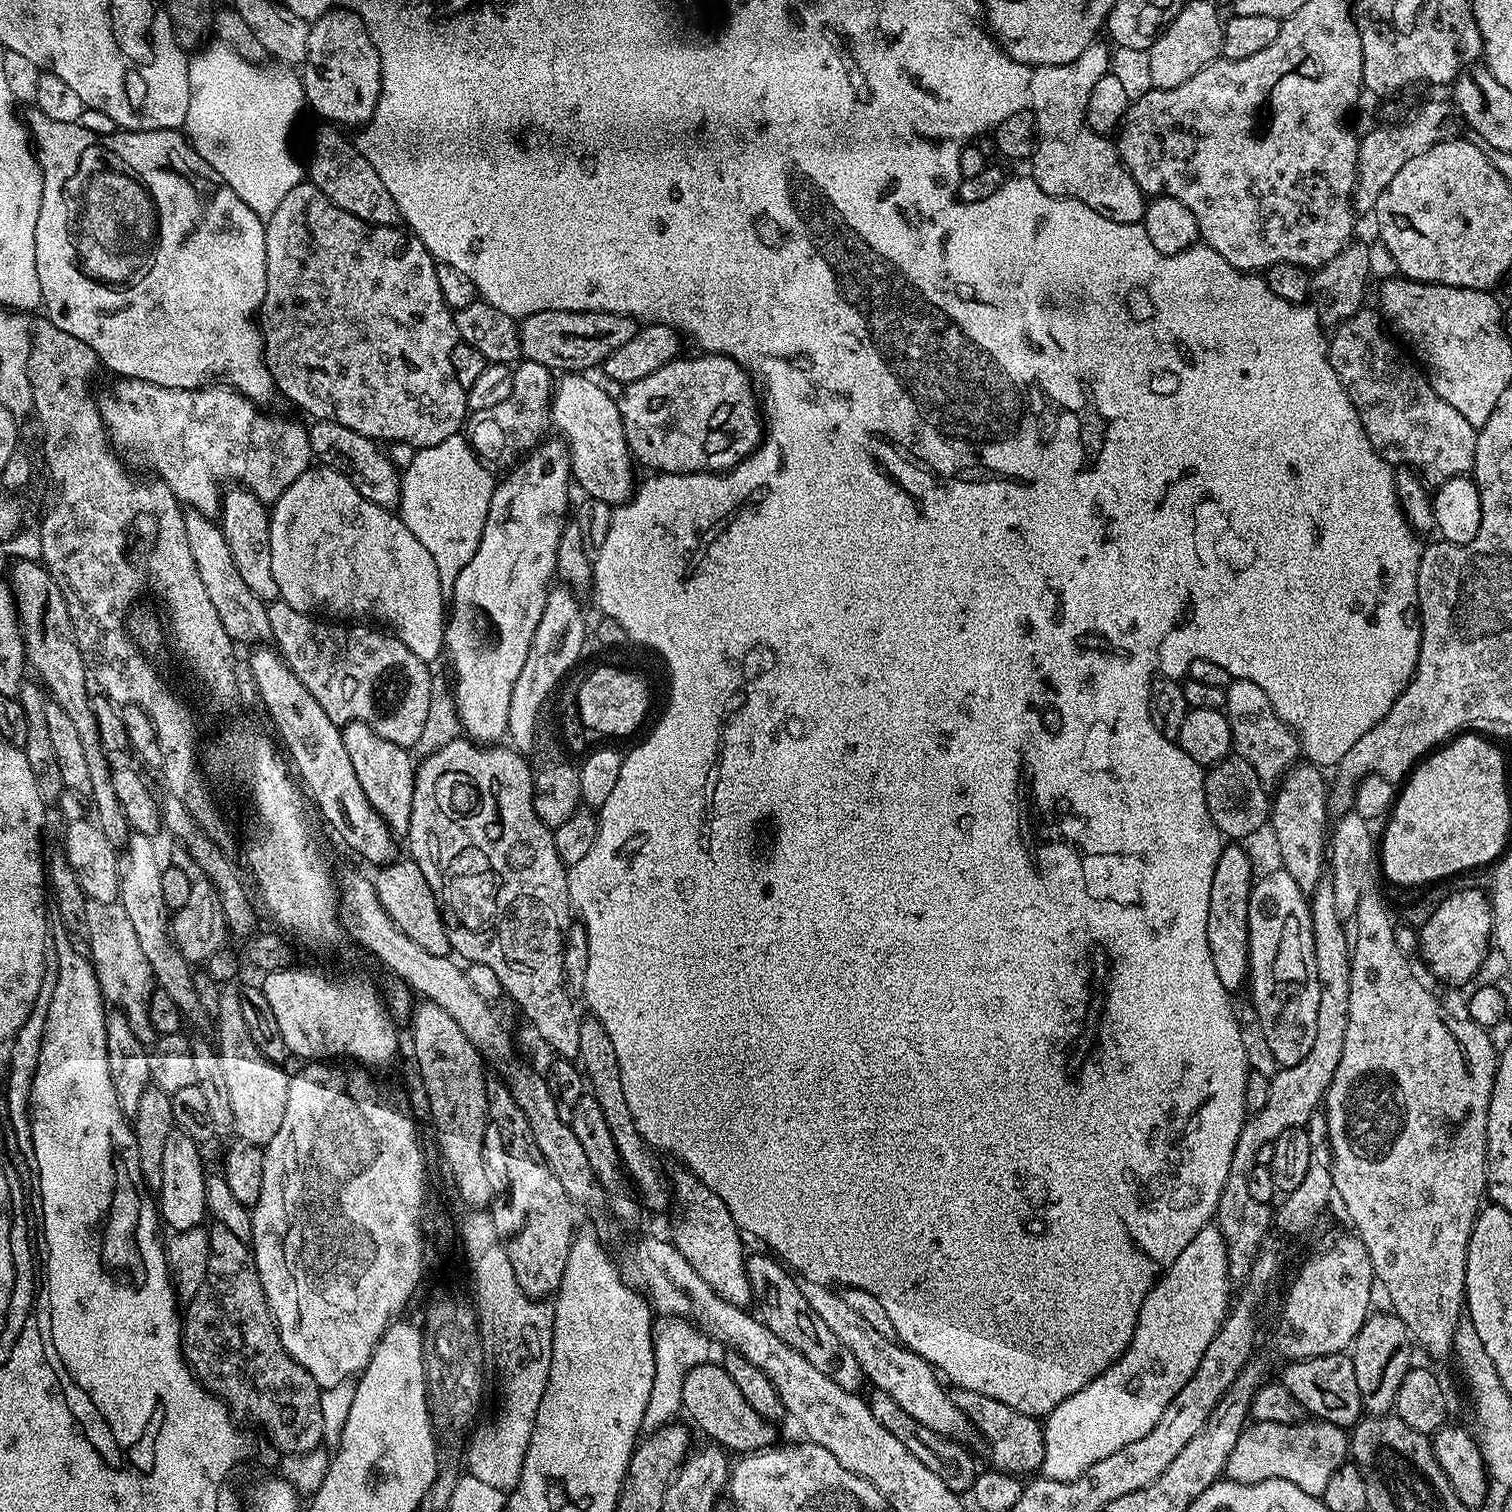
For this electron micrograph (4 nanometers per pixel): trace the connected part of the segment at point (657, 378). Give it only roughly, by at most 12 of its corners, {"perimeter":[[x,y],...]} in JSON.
{"perimeter":[[696,355],[623,385],[648,470],[726,472],[766,431],[748,369]]}

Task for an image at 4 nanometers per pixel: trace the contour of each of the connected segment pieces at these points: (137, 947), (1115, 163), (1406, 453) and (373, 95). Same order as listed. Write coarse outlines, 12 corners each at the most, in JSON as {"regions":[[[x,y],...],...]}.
{"regions":[[[119,902],[85,903],[90,959],[109,1005],[145,1046],[158,1033],[152,967]],[[1109,45],[1032,68],[1030,176],[1045,197],[1138,224],[1145,193],[1088,125]],[[1361,306],[1328,340],[1370,446],[1436,486],[1478,429]],[[356,11],[311,21],[307,107],[336,126],[367,125],[380,55]]]}

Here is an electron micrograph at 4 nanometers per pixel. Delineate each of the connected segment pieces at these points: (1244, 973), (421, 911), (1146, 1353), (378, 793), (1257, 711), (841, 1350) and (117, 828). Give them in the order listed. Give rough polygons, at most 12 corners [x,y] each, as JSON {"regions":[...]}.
{"regions":[[[1229,843],[1214,866],[1206,942],[1230,994],[1248,980],[1252,860]],[[410,858],[379,867],[379,901],[430,954],[451,948],[443,911]],[[1210,1222],[1146,1294],[1128,1351],[1043,1421],[1076,1480],[1146,1438],[1230,1311]],[[366,722],[341,736],[366,798],[407,837],[413,753]],[[1233,679],[1222,711],[1235,755],[1266,786],[1297,763],[1300,741],[1262,686]],[[779,1259],[746,1260],[759,1319],[842,1390],[866,1377]],[[39,559],[10,587],[27,663],[78,729],[95,823],[127,845],[70,601]]]}

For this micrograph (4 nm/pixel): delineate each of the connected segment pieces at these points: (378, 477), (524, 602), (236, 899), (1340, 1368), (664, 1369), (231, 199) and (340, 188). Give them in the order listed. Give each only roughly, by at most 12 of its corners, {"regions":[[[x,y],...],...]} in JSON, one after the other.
{"regions":[[[336,420],[308,428],[313,457],[358,494],[400,502],[402,472],[371,436]],[[568,446],[493,487],[444,626],[460,727],[505,739],[557,575]],[[171,794],[160,800],[166,832],[215,886],[233,937],[261,927],[233,857]],[[1351,1355],[1283,1366],[1305,1413],[1351,1429],[1364,1407]],[[683,1315],[654,1324],[644,1428],[673,1423],[682,1382],[713,1341]],[[38,110],[47,319],[261,406],[265,221],[174,128]],[[336,126],[312,140],[307,179],[367,224],[400,209],[368,157]]]}

